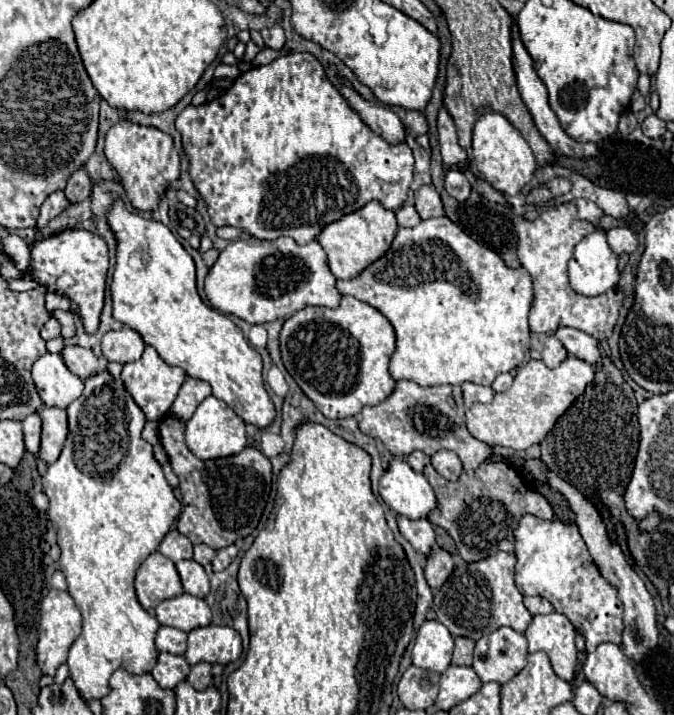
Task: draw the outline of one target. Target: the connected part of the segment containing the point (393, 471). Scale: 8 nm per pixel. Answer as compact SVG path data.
M391 459L389 469L379 479L379 495L395 513L405 517L427 517L437 503L425 475L415 473L401 459Z

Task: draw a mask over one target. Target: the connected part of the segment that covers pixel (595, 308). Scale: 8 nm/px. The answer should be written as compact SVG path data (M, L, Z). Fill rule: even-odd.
M565 207L547 209L533 221L525 219L523 215L515 215L513 227L517 233L517 257L521 267L527 269L533 279L535 299L529 313L531 333L555 333L559 327L573 327L589 333L597 341L607 341L617 323L619 309L623 307L623 289L617 285L597 297L585 297L575 293L567 281L567 261L571 259L573 247L597 227L589 221L571 217Z

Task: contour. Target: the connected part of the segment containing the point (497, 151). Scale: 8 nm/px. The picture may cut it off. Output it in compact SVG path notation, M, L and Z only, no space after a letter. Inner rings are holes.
M489 111L475 121L471 149L473 149L473 163L479 169L479 173L485 177L487 183L491 183L493 189L505 195L517 195L531 181L531 175L537 167L533 151L527 145L527 141L501 113L495 111Z

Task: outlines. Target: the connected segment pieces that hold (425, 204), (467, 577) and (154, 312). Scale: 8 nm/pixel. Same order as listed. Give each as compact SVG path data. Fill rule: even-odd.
M423 185L421 189L415 191L415 209L421 219L431 219L431 217L443 215L443 205L441 205L439 193L435 191L433 185Z
M499 551L475 563L463 563L455 567L451 577L435 593L433 609L437 613L437 621L443 623L453 637L463 635L473 641L479 641L481 637L503 625L523 633L531 623L531 613L523 605L523 595L513 583L513 569L515 555L505 551Z
M121 201L113 205L107 219L109 219L109 227L115 231L117 237L117 263L115 263L113 283L111 283L113 317L125 323L127 327L135 329L147 345L155 347L155 351L167 365L177 365L189 377L207 381L213 387L213 395L225 401L229 407L233 407L233 411L245 423L255 425L259 429L271 425L277 417L277 411L263 385L263 359L255 349L247 345L243 331L227 315L201 301L195 283L193 257L185 251L185 247L165 225L157 221L147 221L137 213L127 213Z

